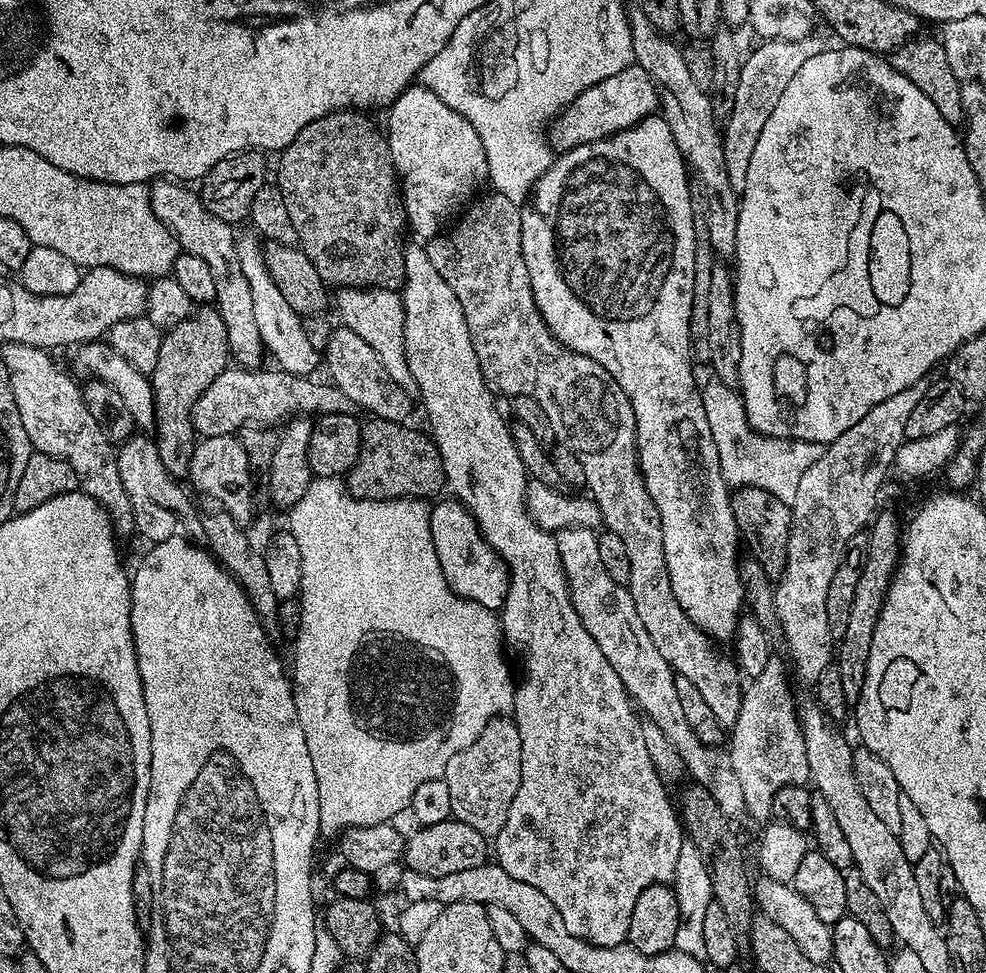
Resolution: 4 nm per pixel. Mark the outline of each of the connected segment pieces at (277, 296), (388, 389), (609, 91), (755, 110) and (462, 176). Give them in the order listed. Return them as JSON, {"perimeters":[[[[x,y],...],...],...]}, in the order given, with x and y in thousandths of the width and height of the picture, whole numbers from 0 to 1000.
{"perimeters":[[[[244,242],[239,248],[239,256],[245,269],[245,282],[249,282],[249,290],[254,290],[254,303],[258,306],[258,331],[262,331],[262,343],[266,343],[271,365],[277,366],[284,373],[281,374],[283,381],[315,387],[316,381],[324,374],[326,377],[326,363],[314,356],[305,325],[296,318],[294,310],[290,310],[290,306],[286,306],[286,298],[278,294],[278,286],[274,286],[274,277],[270,277],[265,248],[259,242],[256,243]]],[[[348,335],[338,336],[333,359],[328,361],[327,366],[331,378],[333,374],[334,384],[337,385],[334,386],[336,394],[347,401],[347,405],[351,405],[351,409],[355,409],[362,420],[370,419],[374,429],[395,432],[401,436],[411,435],[415,431],[413,428],[418,423],[415,400],[404,397],[404,393],[400,393],[400,388],[391,384],[379,360],[375,360],[375,356],[371,356],[371,351],[367,351],[367,347],[359,343],[359,339]]],[[[641,65],[626,76],[613,80],[611,84],[596,89],[576,110],[559,124],[557,148],[565,157],[576,156],[588,149],[621,140],[631,133],[641,132],[646,125],[662,118],[667,111],[666,94],[655,72]]],[[[825,35],[812,41],[777,41],[768,44],[768,49],[760,58],[758,55],[754,59],[744,111],[732,127],[736,183],[740,183],[740,191],[748,195],[757,191],[761,162],[765,159],[769,138],[773,138],[773,129],[777,129],[777,121],[781,121],[781,113],[789,109],[789,101],[793,101],[793,92],[797,92],[801,80],[805,80],[805,76],[809,76],[809,71],[818,62],[835,53],[838,48],[837,42],[832,42],[830,37]]],[[[411,90],[398,104],[392,115],[391,143],[406,186],[412,230],[417,242],[419,238],[427,243],[422,245],[433,249],[439,243],[447,242],[455,227],[493,189],[493,154],[489,154],[489,142],[485,142],[485,134],[481,134],[481,129],[477,129],[477,125],[473,125],[465,113],[456,113],[456,109],[452,109],[452,105],[448,105],[448,101],[444,101],[444,97],[435,90]]]]}

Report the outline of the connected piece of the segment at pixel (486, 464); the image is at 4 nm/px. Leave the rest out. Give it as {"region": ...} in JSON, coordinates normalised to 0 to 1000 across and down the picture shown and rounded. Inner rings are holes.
{"region":[[[415,250],[410,256],[410,290],[408,293],[408,303],[410,305],[410,363],[412,372],[416,376],[416,384],[421,402],[426,402],[426,407],[430,410],[430,423],[434,427],[433,439],[439,454],[444,458],[448,479],[450,480],[450,491],[453,501],[458,501],[457,509],[473,520],[475,527],[483,534],[483,540],[487,543],[487,548],[493,553],[495,560],[511,575],[511,580],[515,584],[515,609],[511,616],[511,624],[506,626],[505,636],[507,638],[507,649],[510,657],[515,658],[527,669],[527,674],[531,677],[531,696],[526,696],[521,707],[519,716],[518,739],[522,740],[525,746],[525,754],[529,758],[529,804],[525,804],[525,816],[521,816],[521,824],[517,824],[517,837],[513,837],[513,849],[501,860],[501,884],[502,887],[513,894],[520,902],[525,902],[538,911],[550,915],[562,931],[566,931],[566,939],[570,939],[570,948],[578,960],[582,960],[591,966],[597,966],[600,970],[622,974],[634,969],[637,964],[637,953],[639,952],[639,939],[643,935],[643,927],[647,927],[647,919],[664,909],[677,909],[684,898],[684,890],[688,886],[688,874],[696,866],[694,851],[690,848],[687,827],[677,819],[674,803],[670,802],[665,793],[663,783],[659,783],[659,771],[655,771],[655,758],[653,757],[653,744],[643,727],[642,720],[637,717],[637,710],[631,705],[631,697],[623,693],[623,684],[615,680],[615,672],[602,660],[602,656],[594,649],[594,643],[590,643],[590,635],[580,622],[580,616],[576,609],[576,595],[572,593],[570,586],[570,576],[566,573],[566,561],[561,548],[555,547],[552,543],[547,543],[538,532],[535,527],[535,517],[533,516],[533,504],[535,503],[537,488],[529,471],[525,471],[525,462],[519,453],[519,446],[516,437],[511,437],[511,432],[507,429],[507,423],[503,420],[504,408],[495,399],[495,394],[489,388],[489,380],[485,376],[485,364],[481,364],[481,351],[477,347],[477,339],[473,335],[473,323],[456,294],[452,294],[452,286],[440,277],[440,269],[436,269],[433,254],[425,250]]]}

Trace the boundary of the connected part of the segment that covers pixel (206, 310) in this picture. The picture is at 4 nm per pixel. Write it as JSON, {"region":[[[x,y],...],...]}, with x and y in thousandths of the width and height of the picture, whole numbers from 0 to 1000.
{"region":[[[203,314],[195,324],[165,342],[160,372],[152,384],[154,404],[158,414],[156,451],[160,471],[173,489],[190,490],[193,471],[201,455],[199,441],[195,438],[195,419],[205,409],[209,397],[233,376],[231,336],[215,314]]]}

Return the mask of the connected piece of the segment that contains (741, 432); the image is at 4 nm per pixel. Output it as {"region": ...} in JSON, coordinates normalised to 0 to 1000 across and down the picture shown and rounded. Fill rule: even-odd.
{"region":[[[719,388],[718,392],[713,392],[710,408],[712,417],[716,417],[716,434],[720,434],[720,446],[724,450],[724,458],[728,458],[728,475],[732,483],[732,491],[738,496],[739,503],[777,504],[777,508],[785,508],[785,512],[797,516],[800,520],[803,519],[809,508],[809,498],[812,495],[813,487],[817,487],[817,483],[822,483],[822,479],[826,479],[826,475],[830,475],[830,471],[834,471],[837,457],[823,456],[816,452],[774,448],[772,444],[765,443],[757,430],[755,413],[751,409],[749,402],[736,397],[728,390]]]}

